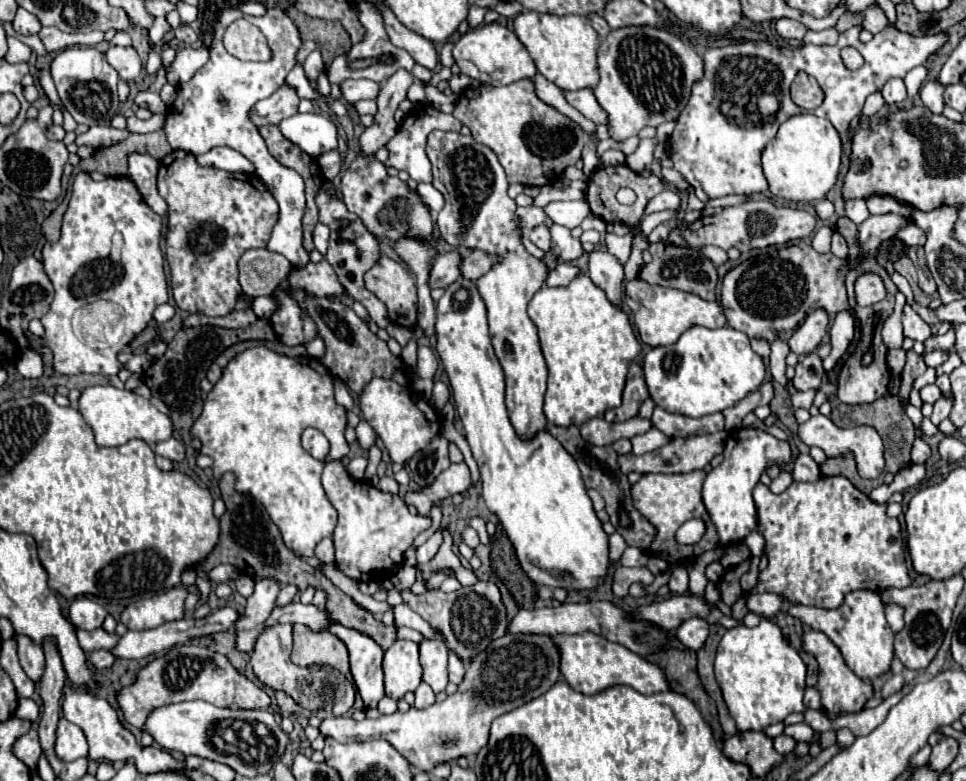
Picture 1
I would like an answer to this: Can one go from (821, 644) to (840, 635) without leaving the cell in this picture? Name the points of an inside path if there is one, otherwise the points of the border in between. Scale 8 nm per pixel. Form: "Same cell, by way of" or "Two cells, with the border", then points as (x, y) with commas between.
Two cells, with the border (806, 628), (825, 633), (841, 651), (847, 667), (857, 677), (870, 681)

